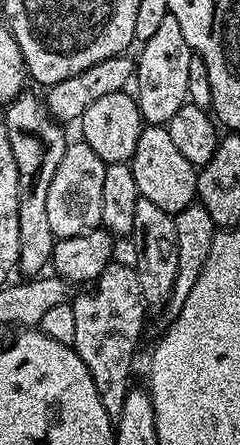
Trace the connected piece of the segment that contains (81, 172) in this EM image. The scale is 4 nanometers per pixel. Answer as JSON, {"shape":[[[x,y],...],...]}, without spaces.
{"shape":[[[67,142],[64,157],[60,157],[56,173],[52,173],[52,185],[48,185],[48,222],[55,240],[82,235],[101,224],[100,188],[104,186],[106,165],[86,143]]]}

